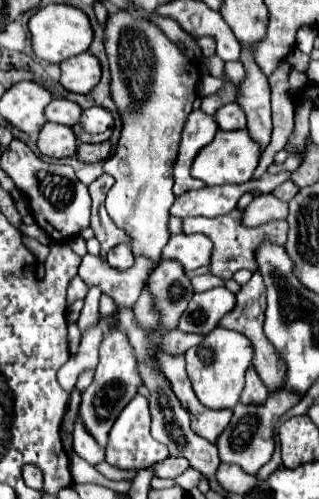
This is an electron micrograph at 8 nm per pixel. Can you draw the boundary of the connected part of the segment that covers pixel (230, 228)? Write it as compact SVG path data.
M233 210L233 214L225 214L225 216L217 216L217 218L203 218L203 216L197 216L197 218L185 218L183 220L183 234L205 234L207 238L211 238L213 242L213 252L211 252L211 274L227 280L231 278L237 270L241 268L247 268L251 272L257 270L257 262L253 262L253 246L257 246L257 242L261 238L273 238L273 242L277 244L285 244L287 240L287 222L285 220L275 220L275 222L267 222L267 224L261 224L257 228L245 228L241 224L241 216L243 216L243 210Z

